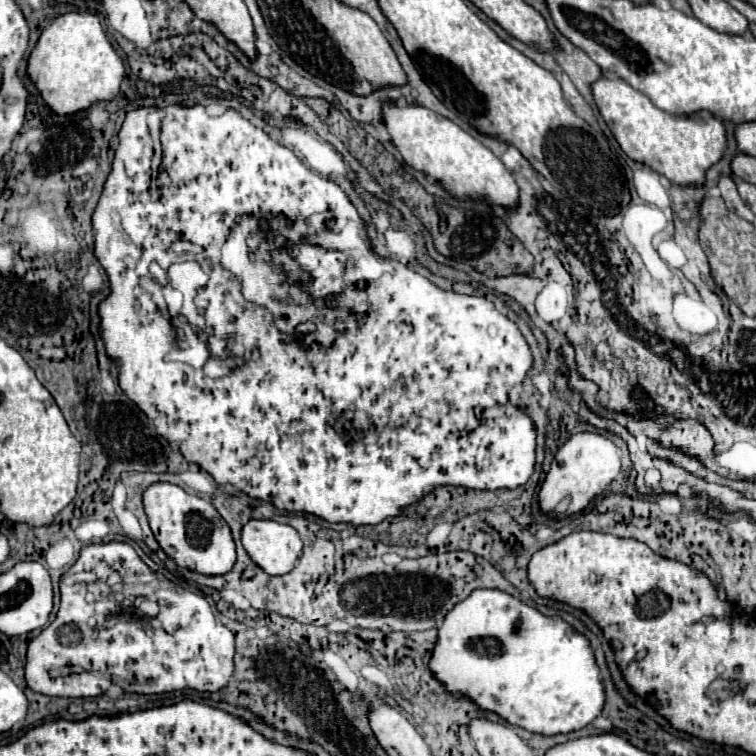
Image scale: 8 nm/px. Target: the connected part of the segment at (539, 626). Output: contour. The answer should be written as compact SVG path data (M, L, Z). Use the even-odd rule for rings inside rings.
M474 590L446 614L428 666L452 696L470 698L480 710L494 712L514 726L544 736L580 730L604 706L604 686L590 642L562 618L542 616L502 590Z

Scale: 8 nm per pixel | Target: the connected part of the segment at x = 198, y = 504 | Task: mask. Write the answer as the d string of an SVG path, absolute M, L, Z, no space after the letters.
M158 482L144 492L144 510L160 548L178 566L206 576L220 576L232 570L236 562L236 546L228 524L222 520L212 502L188 494L180 486Z

